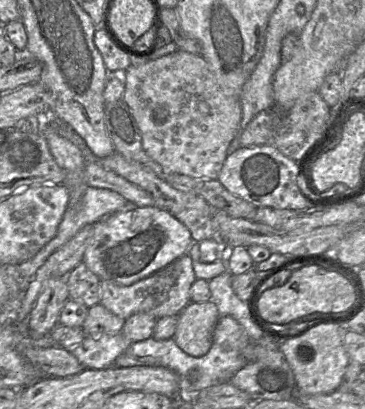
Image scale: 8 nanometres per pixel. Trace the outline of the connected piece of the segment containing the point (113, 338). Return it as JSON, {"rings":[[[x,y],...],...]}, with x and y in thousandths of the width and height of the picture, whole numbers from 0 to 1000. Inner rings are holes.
{"rings":[[[279,817],[277,822],[236,822],[211,846],[184,853],[230,895],[244,902],[290,902],[312,892],[323,870],[329,870],[359,841],[337,817]]]}

